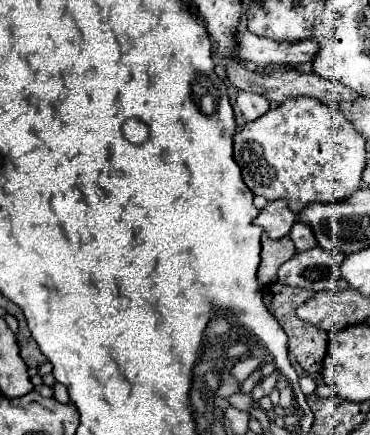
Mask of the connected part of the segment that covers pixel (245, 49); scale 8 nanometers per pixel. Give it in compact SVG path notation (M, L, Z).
M238 30L235 35L237 55L243 61L249 61L251 65L257 65L257 67L265 67L271 63L285 63L285 65L307 63L317 53L315 39L289 43L289 41L269 41L265 37L257 37L249 31Z

